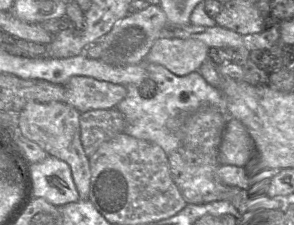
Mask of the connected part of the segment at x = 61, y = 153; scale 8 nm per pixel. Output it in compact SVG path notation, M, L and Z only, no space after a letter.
M29 102L19 113L18 131L27 139L38 144L48 155L66 162L80 200L89 194L91 171L89 158L83 150L80 139L80 112L65 102Z

